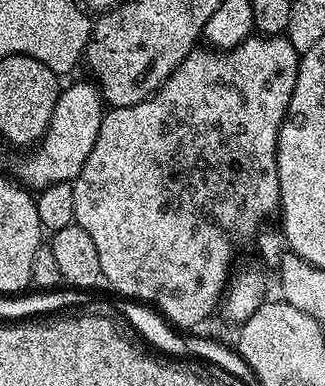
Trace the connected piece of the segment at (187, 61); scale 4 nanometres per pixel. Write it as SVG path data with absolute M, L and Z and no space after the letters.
M252 34L247 39L240 42L236 48L228 48L226 50L212 50L207 46L196 47L195 51L188 54L177 66L177 70L173 70L173 74L168 77L156 92L151 96L146 96L141 102L137 102L137 106L125 106L124 108L111 108L104 111L103 121L101 122L101 130L97 130L97 142L93 142L93 150L89 150L89 158L85 158L85 166L81 166L81 174L71 184L73 190L73 210L75 211L75 223L87 231L89 238L93 238L94 244L97 246L97 258L101 258L101 270L103 271L104 281L109 285L112 284L116 288L118 295L123 298L130 298L134 301L146 302L148 305L154 306L176 329L191 330L194 324L203 324L211 315L216 315L217 309L220 307L221 301L227 291L227 285L233 275L233 267L231 263L235 260L235 247L238 244L246 242L250 236L255 236L259 232L259 227L279 212L279 175L277 174L277 138L279 137L279 127L285 118L285 110L289 106L289 98L293 94L293 86L297 82L297 70L299 69L299 61L301 59L300 49L295 49L293 45L287 41L286 35L281 36L265 36L262 34Z

